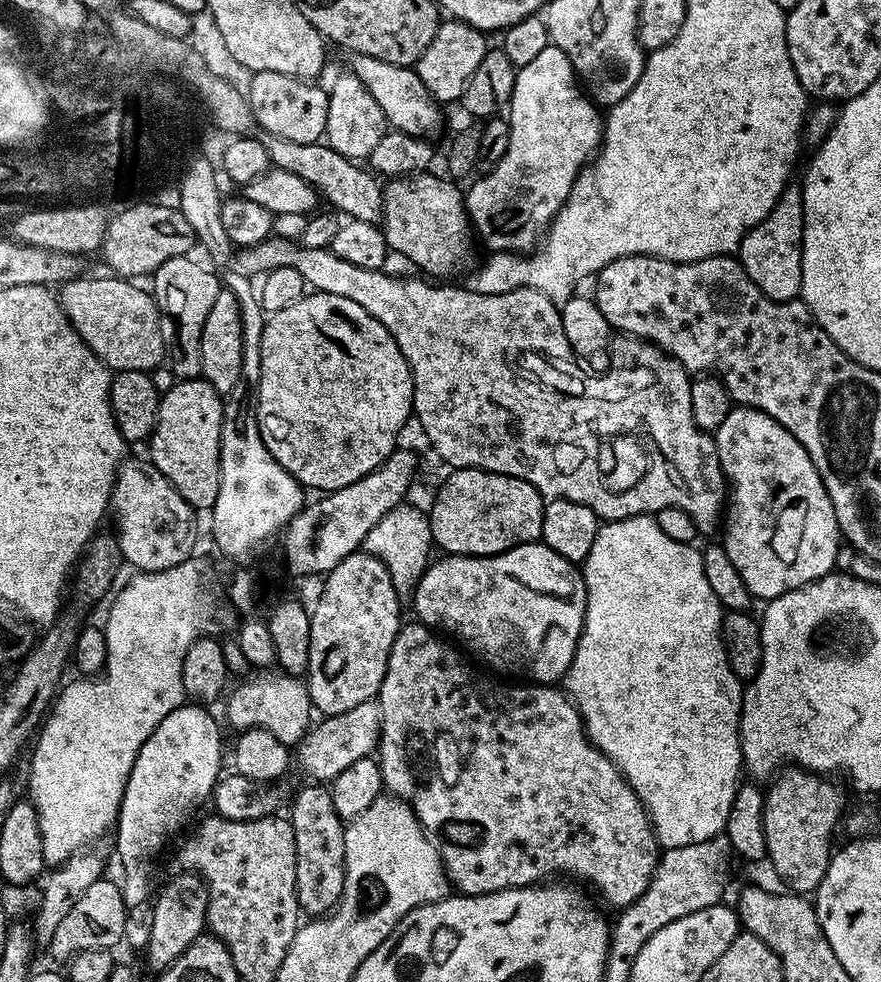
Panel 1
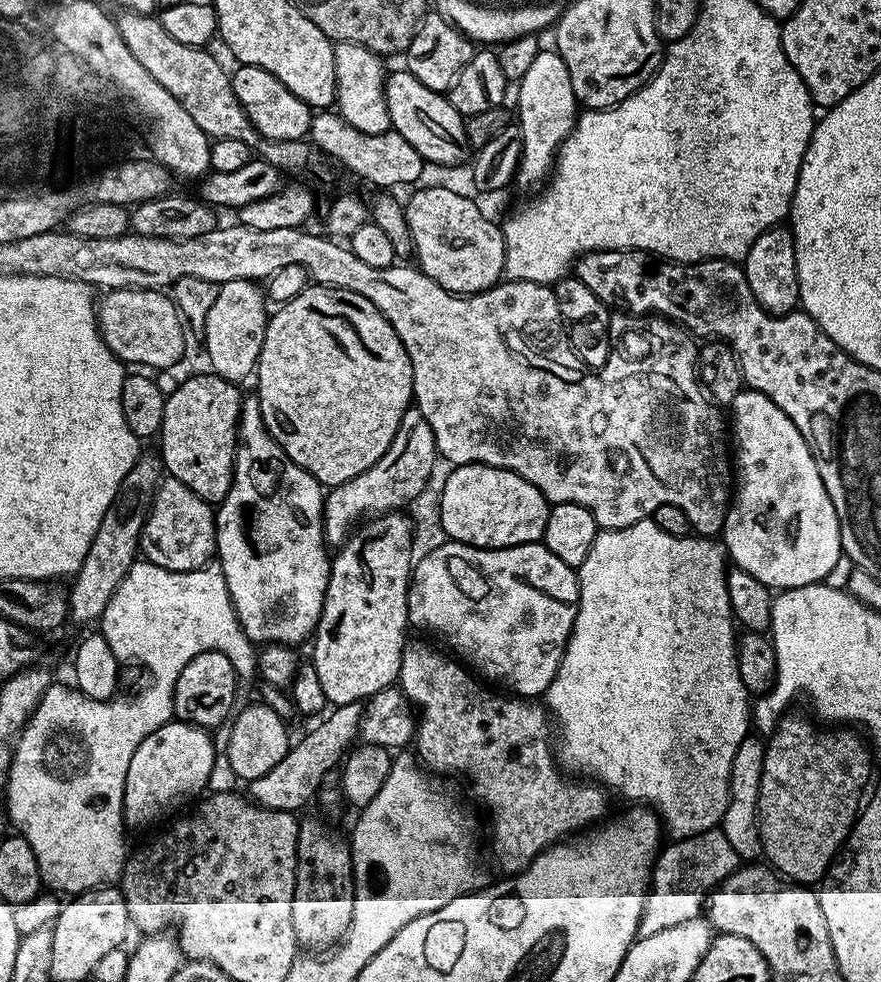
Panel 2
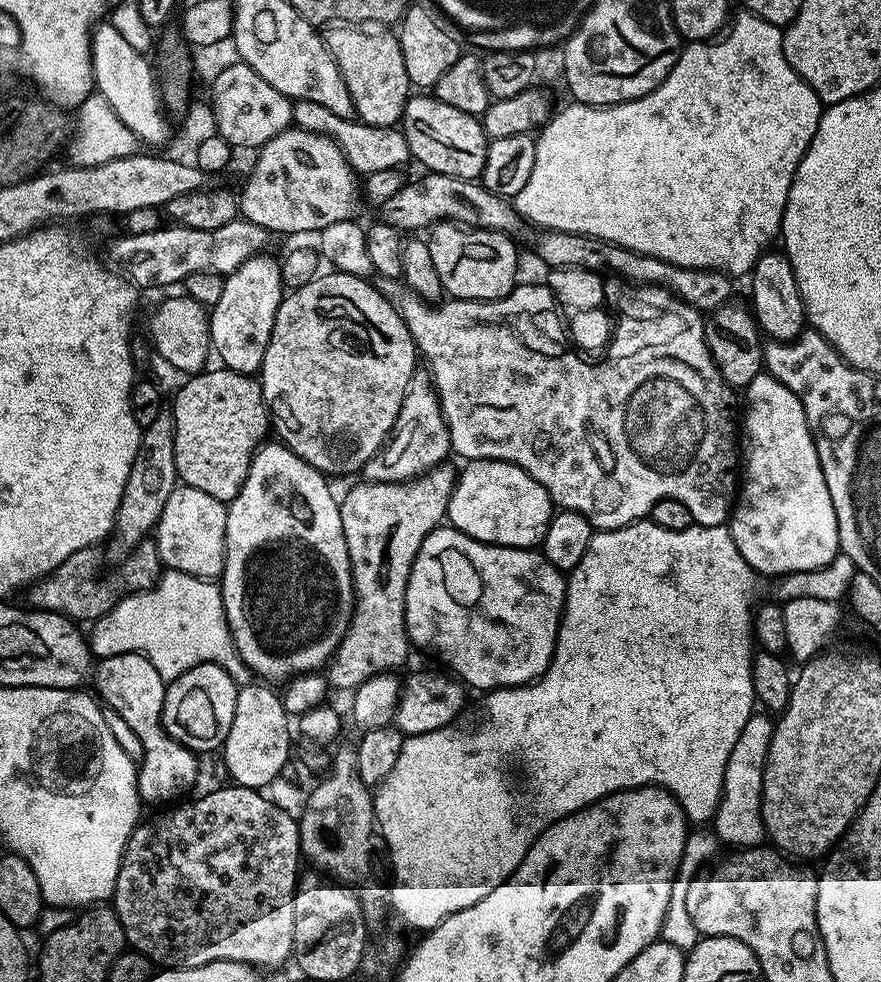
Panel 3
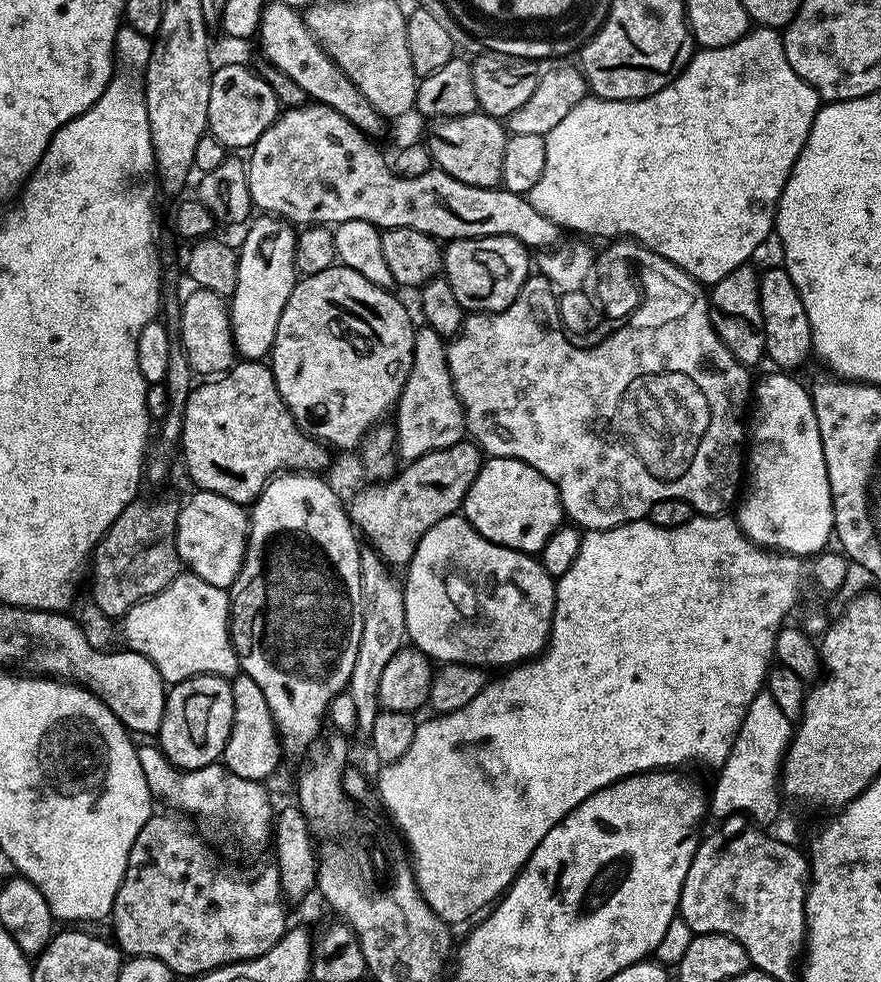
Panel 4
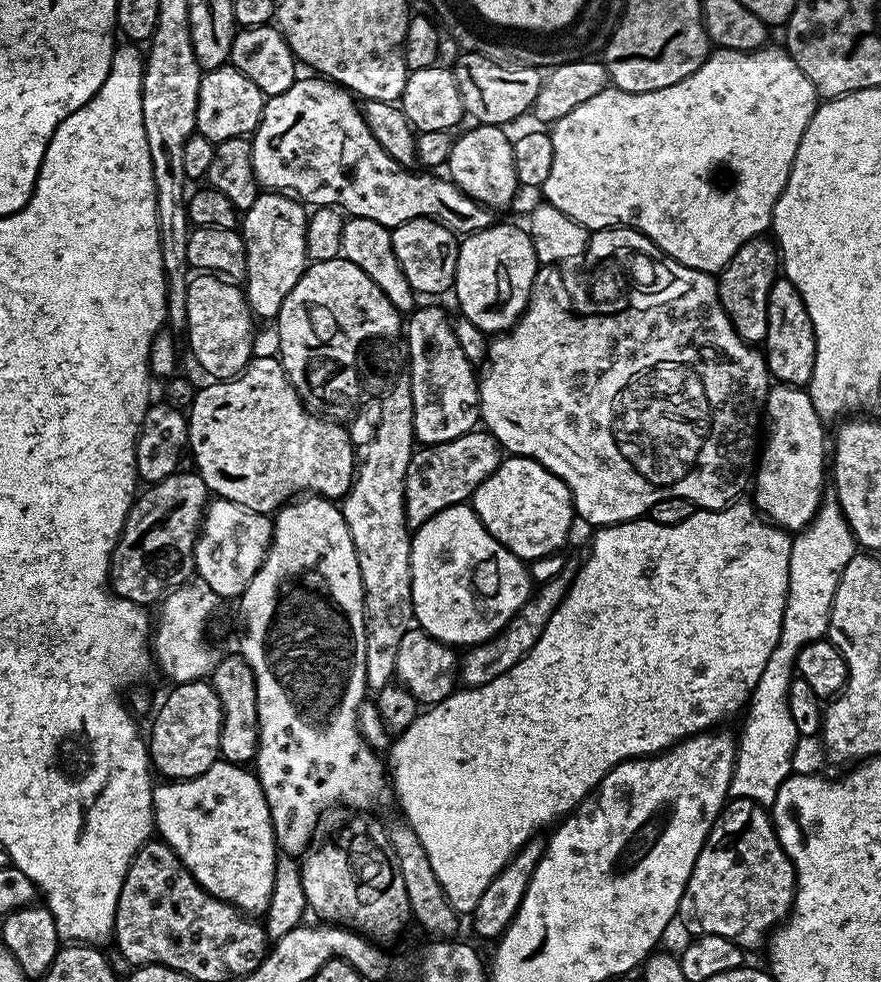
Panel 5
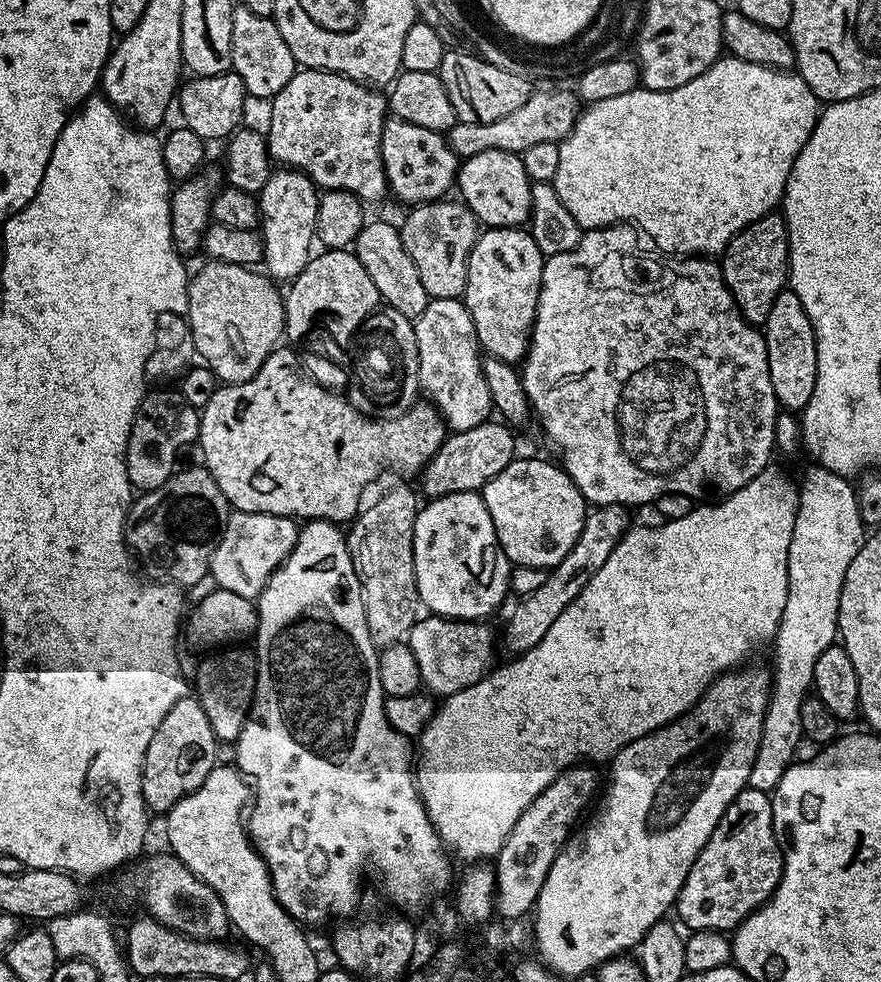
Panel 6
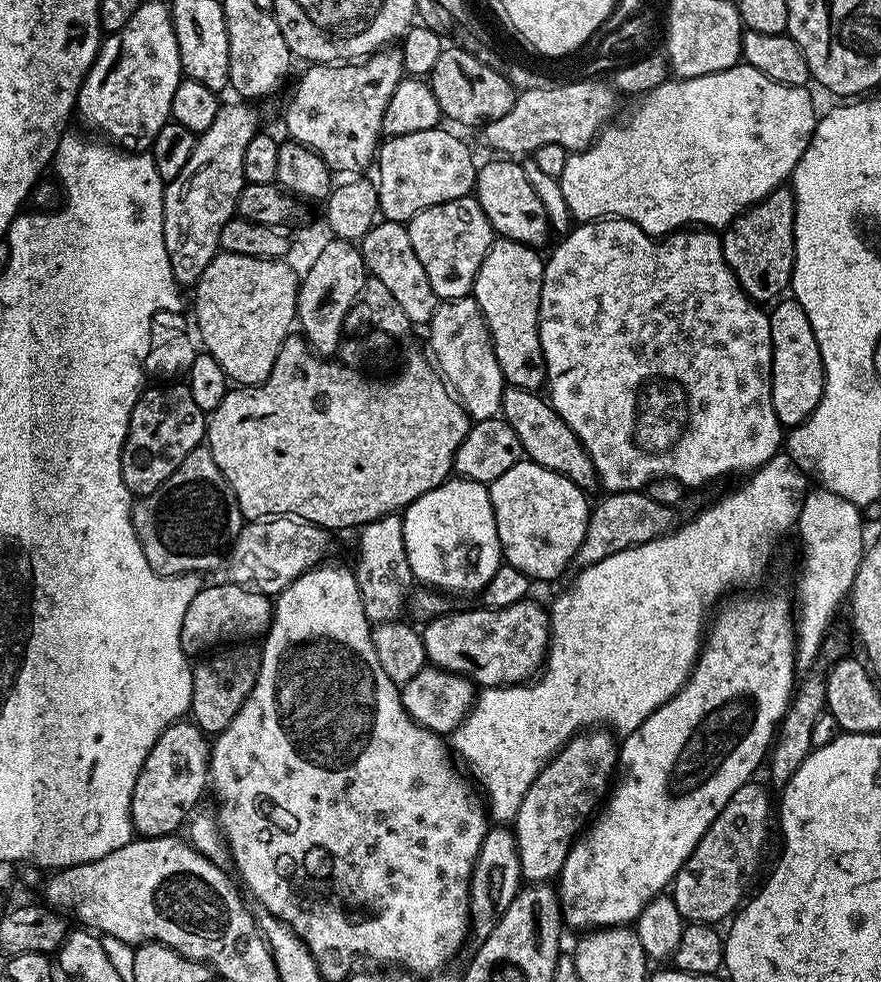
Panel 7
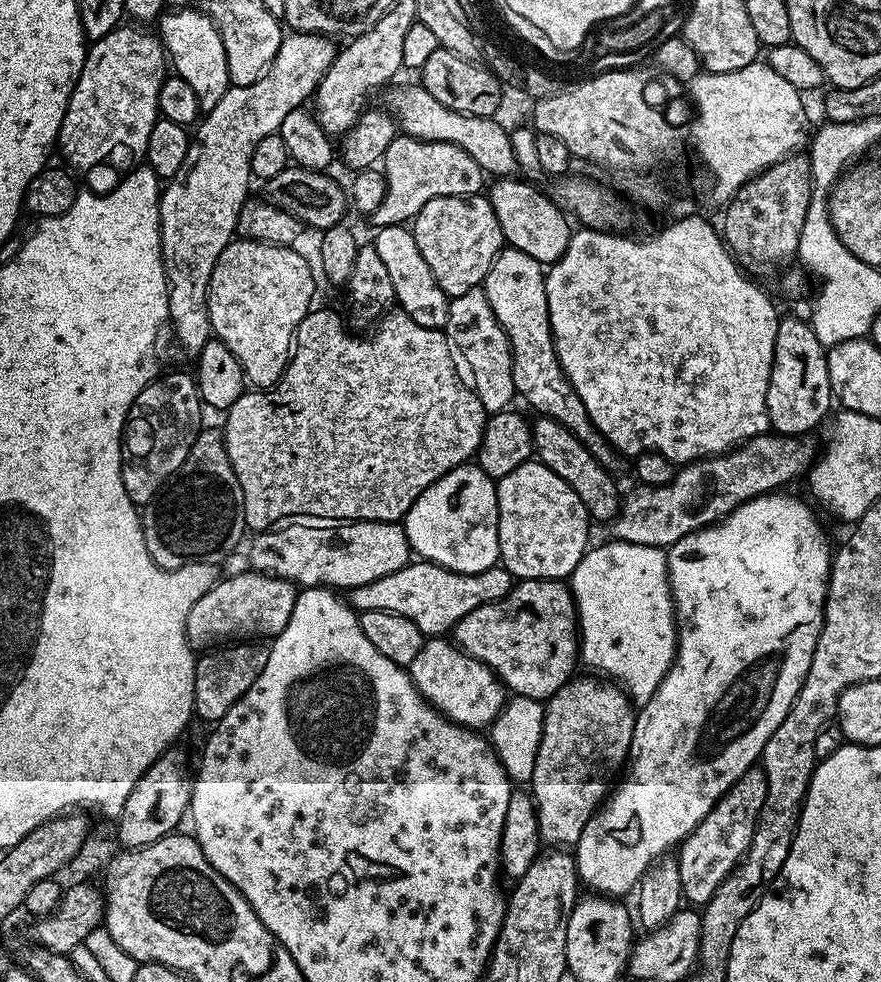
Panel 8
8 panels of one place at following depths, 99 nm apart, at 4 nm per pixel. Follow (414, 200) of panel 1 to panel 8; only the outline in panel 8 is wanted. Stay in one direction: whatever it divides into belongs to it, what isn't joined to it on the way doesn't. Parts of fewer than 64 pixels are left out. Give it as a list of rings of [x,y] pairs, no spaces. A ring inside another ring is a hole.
[[[505,246],[500,249],[498,258],[494,258],[482,285],[486,302],[490,302],[490,310],[494,310],[494,318],[498,318],[502,330],[506,330],[512,347],[516,396],[524,399],[533,408],[533,413],[562,422],[562,426],[574,433],[586,450],[598,458],[601,466],[613,474],[619,473],[621,457],[592,425],[586,406],[582,406],[582,398],[578,398],[558,362],[556,344],[552,340],[550,310],[546,306],[545,275],[545,265],[530,258],[530,254],[522,254],[522,250]]]

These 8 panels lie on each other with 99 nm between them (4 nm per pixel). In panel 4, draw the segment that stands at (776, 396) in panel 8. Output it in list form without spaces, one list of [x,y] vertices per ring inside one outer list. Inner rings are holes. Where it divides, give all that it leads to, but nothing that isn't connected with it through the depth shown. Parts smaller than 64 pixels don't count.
[[[782,266],[763,269],[760,272],[760,301],[762,302],[762,318],[766,342],[764,350],[767,359],[773,360],[780,370],[796,370],[799,364],[813,355],[812,327],[810,318],[806,318],[806,306],[802,306],[802,298],[790,278],[790,274]]]

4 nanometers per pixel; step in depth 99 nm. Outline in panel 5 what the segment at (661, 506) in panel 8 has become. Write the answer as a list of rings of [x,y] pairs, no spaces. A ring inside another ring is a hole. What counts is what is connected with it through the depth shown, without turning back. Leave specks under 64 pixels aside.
[[[567,575],[554,577],[552,581],[541,583],[535,589],[532,597],[524,603],[522,610],[510,621],[505,628],[492,640],[482,644],[474,644],[459,657],[458,680],[465,689],[486,686],[486,682],[494,682],[498,674],[506,674],[518,661],[542,638],[542,630],[546,630],[546,622],[550,622],[550,614],[562,602],[562,598],[568,593],[570,583]]]

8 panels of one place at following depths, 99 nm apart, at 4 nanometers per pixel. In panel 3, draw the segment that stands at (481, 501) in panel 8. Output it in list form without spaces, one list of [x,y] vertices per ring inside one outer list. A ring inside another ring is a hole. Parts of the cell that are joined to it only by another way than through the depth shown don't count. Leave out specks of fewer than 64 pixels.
[[[438,526],[430,535],[424,539],[422,546],[418,550],[418,554],[414,558],[414,566],[410,570],[410,578],[408,579],[408,585],[406,586],[406,602],[404,603],[404,628],[408,631],[409,641],[413,645],[416,644],[420,648],[425,648],[428,652],[433,652],[442,663],[443,667],[447,669],[449,673],[455,674],[469,689],[472,688],[484,688],[483,690],[491,690],[494,688],[516,688],[519,684],[531,684],[534,680],[539,680],[544,672],[550,666],[552,661],[552,655],[556,649],[556,635],[560,629],[560,618],[564,615],[564,594],[566,591],[566,576],[563,571],[560,571],[551,564],[551,562],[544,555],[543,551],[533,550],[530,548],[503,548],[497,544],[483,544],[478,542],[474,538],[470,538],[466,534],[462,534],[457,528],[451,526]]]

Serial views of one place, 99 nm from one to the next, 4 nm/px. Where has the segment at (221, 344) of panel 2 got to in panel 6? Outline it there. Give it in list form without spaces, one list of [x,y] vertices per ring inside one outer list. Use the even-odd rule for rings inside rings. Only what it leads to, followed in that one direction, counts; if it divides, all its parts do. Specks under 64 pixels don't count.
[[[277,167],[262,186],[258,194],[259,227],[261,240],[264,242],[263,267],[273,281],[291,282],[304,269],[313,255],[312,244],[316,240],[316,219],[321,193],[315,182],[294,168]]]

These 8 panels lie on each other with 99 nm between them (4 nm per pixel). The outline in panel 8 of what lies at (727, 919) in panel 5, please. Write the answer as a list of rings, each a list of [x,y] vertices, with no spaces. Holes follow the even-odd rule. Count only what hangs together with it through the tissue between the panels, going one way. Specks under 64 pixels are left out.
[[[754,766],[730,786],[728,793],[716,801],[710,814],[706,814],[706,818],[702,818],[695,830],[679,844],[680,856],[676,865],[684,891],[683,899],[692,903],[689,905],[708,904],[718,886],[722,886],[724,879],[735,870],[750,846],[750,838],[754,838],[758,814],[765,802],[766,774],[763,767]]]

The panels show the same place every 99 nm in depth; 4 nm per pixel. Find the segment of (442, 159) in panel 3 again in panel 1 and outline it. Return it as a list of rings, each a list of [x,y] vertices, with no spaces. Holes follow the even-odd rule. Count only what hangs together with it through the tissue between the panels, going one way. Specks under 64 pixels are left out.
[[[353,55],[351,59],[352,75],[360,79],[362,86],[366,86],[370,94],[374,94],[374,102],[382,106],[385,121],[395,131],[424,138],[429,135],[427,132],[432,132],[439,126],[441,105],[432,99],[426,86],[422,86],[415,67],[403,68],[397,64],[382,62],[382,58],[370,58],[369,56]]]

